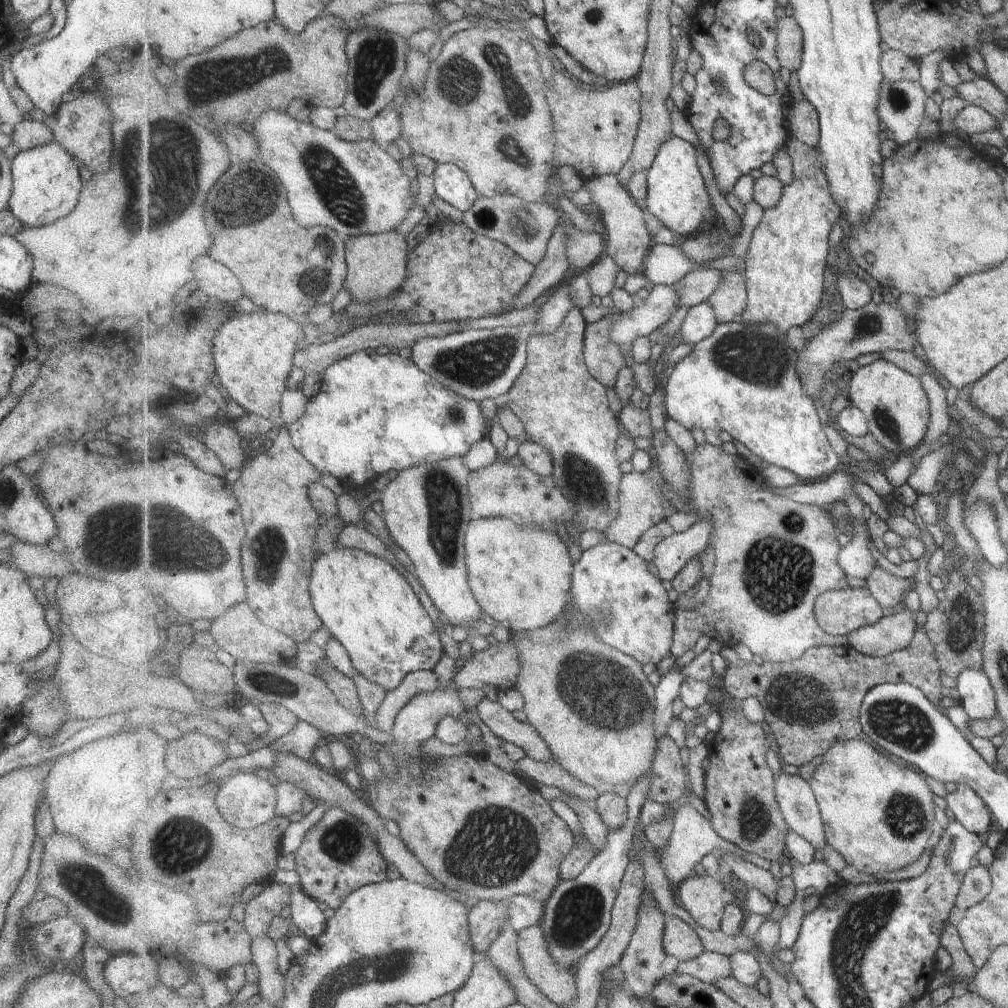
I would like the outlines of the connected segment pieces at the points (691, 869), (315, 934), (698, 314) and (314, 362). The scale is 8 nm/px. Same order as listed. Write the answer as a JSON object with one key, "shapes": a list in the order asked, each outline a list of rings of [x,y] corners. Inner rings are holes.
{"shapes":[[[[688,800],[683,801],[673,819],[674,829],[669,844],[659,853],[669,880],[673,883],[682,883],[685,879],[695,875],[695,866],[701,864],[701,860],[707,854],[713,854],[722,848],[723,839],[713,828],[710,819],[704,818],[697,812]]],[[[299,885],[292,886],[290,907],[294,930],[305,934],[311,941],[325,934],[330,913],[319,910],[317,901]]],[[[709,301],[692,306],[687,318],[681,327],[681,338],[679,343],[691,343],[696,345],[702,340],[709,338],[718,327],[718,318],[715,309]]],[[[464,321],[455,322],[434,322],[434,323],[391,323],[391,324],[367,324],[365,326],[358,327],[356,329],[351,330],[351,332],[336,337],[333,341],[329,341],[328,343],[323,344],[313,344],[308,349],[299,349],[294,356],[294,366],[303,369],[306,374],[315,374],[315,372],[319,372],[321,375],[330,367],[333,366],[336,362],[351,356],[359,351],[369,350],[369,348],[379,348],[379,346],[387,346],[390,348],[411,348],[413,344],[415,344],[418,340],[424,338],[437,338],[445,335],[449,335],[453,332],[456,332],[457,326],[462,322],[462,326]]]]}

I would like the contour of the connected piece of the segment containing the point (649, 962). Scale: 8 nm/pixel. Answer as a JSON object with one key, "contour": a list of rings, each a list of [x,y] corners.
{"contour":[[[645,890],[645,894],[642,897],[642,905],[638,912],[638,925],[636,926],[635,934],[631,939],[629,948],[623,955],[623,960],[620,962],[626,974],[627,988],[643,1002],[651,1000],[650,992],[665,976],[665,972],[661,969],[665,958],[667,958],[666,950],[664,949],[665,921],[665,914],[660,909],[658,902],[651,892]]]}

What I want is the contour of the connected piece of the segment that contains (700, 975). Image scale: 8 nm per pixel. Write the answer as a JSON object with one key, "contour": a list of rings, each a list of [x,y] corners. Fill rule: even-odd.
{"contour":[[[705,951],[695,960],[680,961],[675,973],[688,974],[712,985],[734,974],[730,956],[714,951]]]}

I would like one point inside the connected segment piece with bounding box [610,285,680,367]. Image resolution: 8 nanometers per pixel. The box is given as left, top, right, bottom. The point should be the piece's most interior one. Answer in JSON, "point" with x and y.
{"point":[663,301]}

